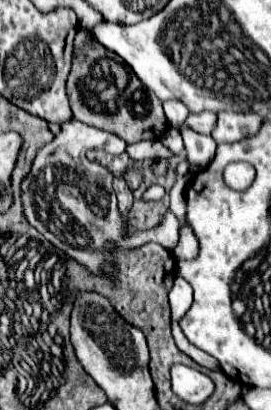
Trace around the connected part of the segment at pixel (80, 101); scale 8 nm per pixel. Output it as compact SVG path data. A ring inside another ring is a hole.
M86 28L78 29L74 38L70 75L66 82L72 117L86 125L114 133L122 137L128 145L146 141L146 139L160 139L168 127L166 115L162 111L162 101L142 85L142 81L132 73L132 69L116 53L104 49L98 43L88 43L93 41ZM90 65L94 65L92 75L90 75ZM96 69L98 69L98 75L96 75Z

